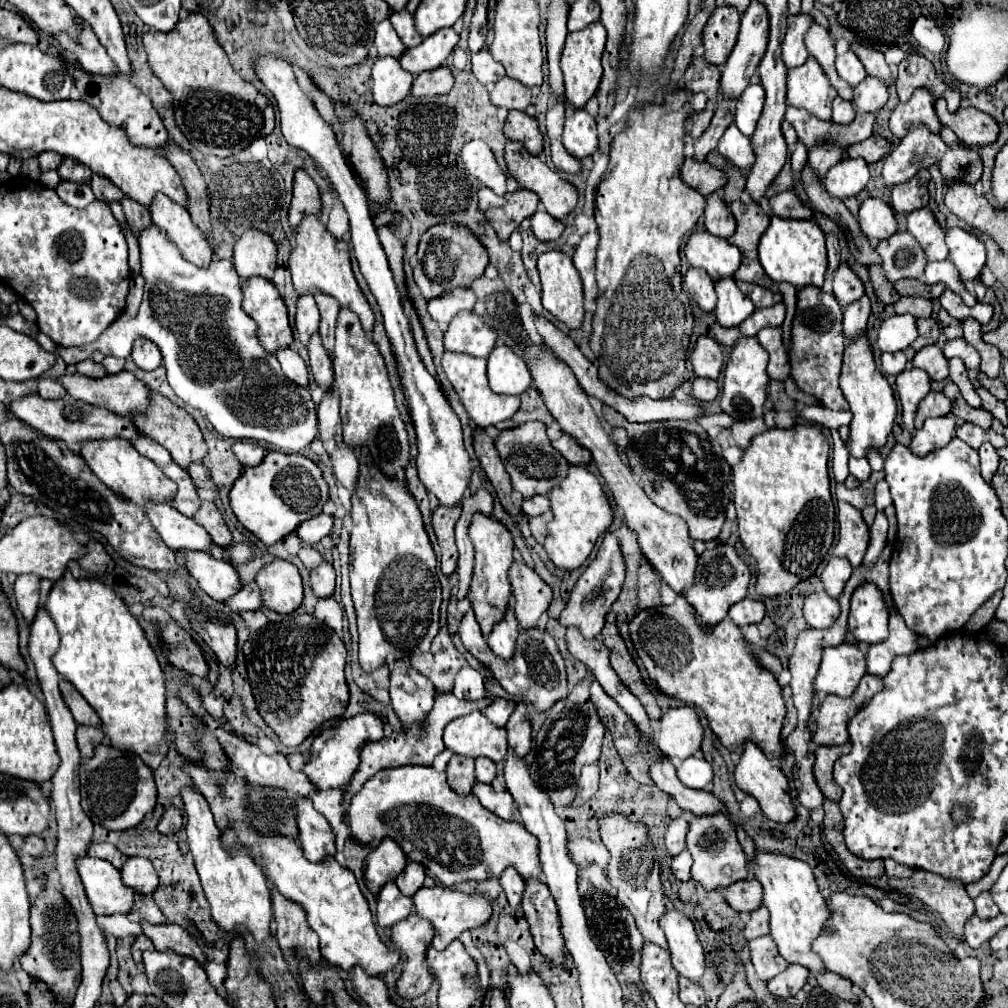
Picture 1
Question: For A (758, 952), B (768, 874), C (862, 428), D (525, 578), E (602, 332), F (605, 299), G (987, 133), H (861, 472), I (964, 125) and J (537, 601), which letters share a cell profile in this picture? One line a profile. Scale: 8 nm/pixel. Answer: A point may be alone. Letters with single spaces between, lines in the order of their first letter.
A
B
C
D J
E F
G I
H

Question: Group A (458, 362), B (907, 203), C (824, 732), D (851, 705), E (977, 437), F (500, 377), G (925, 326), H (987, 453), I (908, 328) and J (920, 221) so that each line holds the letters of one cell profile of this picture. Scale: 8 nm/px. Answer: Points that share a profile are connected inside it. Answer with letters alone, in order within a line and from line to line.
A
B
C D
E
F
G
H
I
J

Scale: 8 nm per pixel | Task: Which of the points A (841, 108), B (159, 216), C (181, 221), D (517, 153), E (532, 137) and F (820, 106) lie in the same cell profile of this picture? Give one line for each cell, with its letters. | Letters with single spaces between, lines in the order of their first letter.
A
B C
D
E
F

